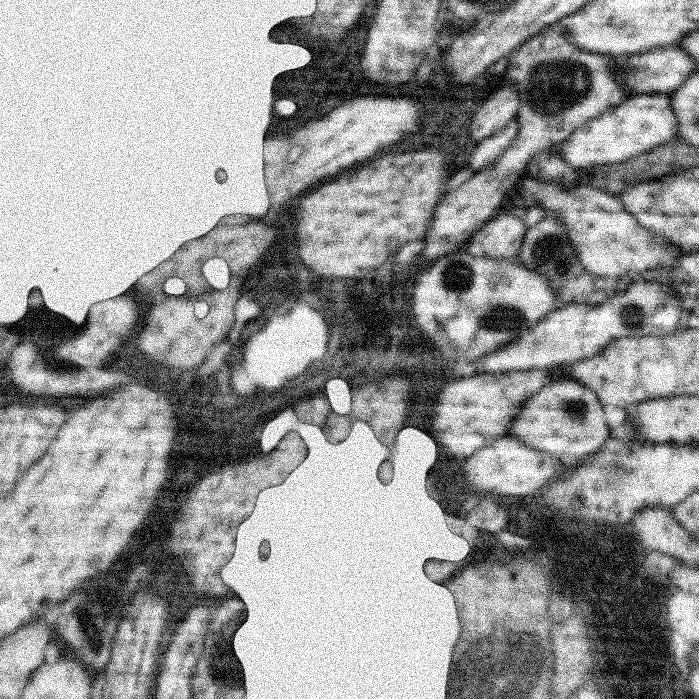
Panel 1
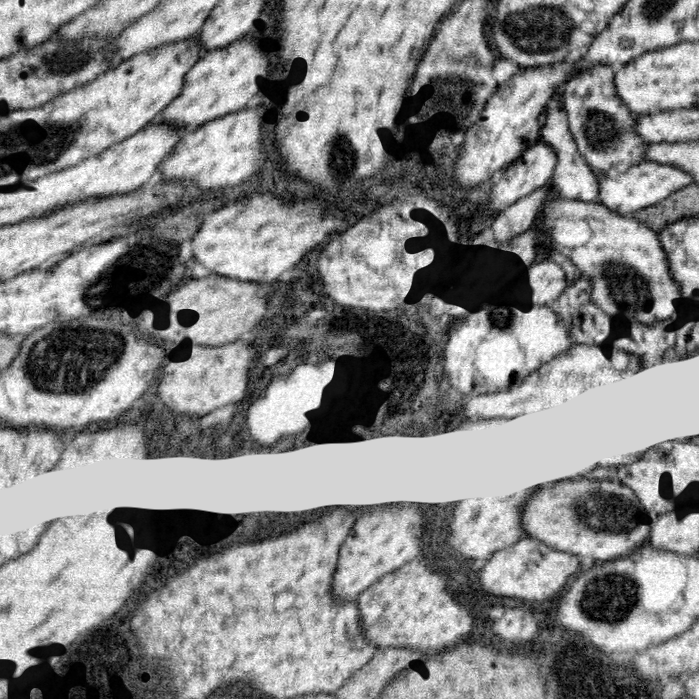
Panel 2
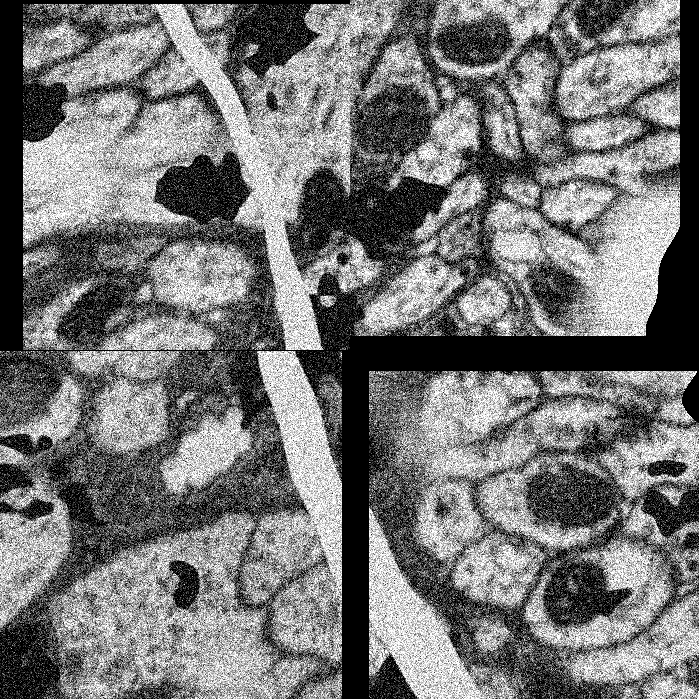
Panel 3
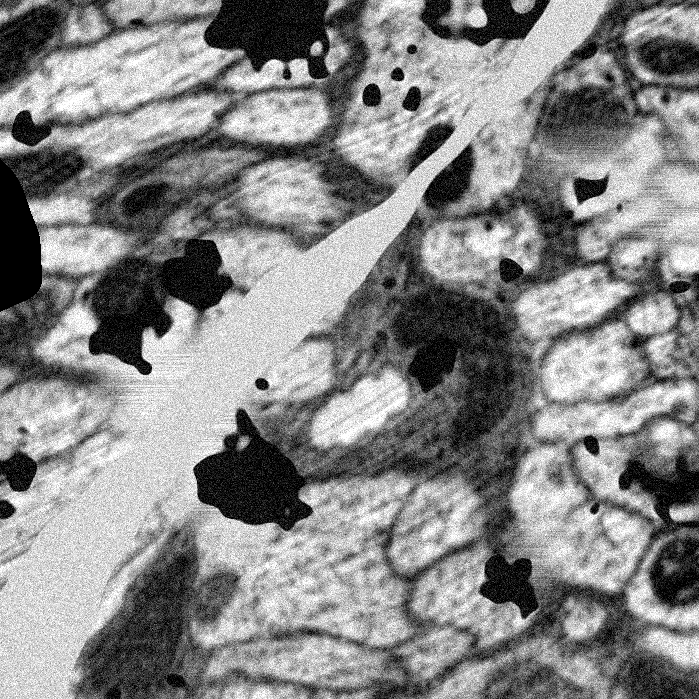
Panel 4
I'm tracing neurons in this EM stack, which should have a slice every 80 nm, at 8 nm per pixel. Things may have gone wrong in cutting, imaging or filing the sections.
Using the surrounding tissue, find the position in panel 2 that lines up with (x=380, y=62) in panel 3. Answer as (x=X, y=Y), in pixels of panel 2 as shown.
(x=435, y=41)

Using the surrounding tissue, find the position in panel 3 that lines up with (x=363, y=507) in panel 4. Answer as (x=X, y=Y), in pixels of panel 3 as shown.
(x=204, y=562)

